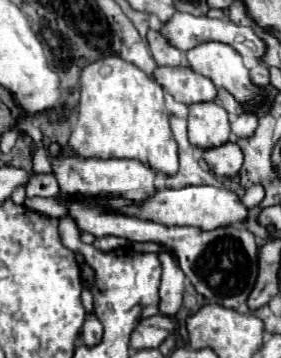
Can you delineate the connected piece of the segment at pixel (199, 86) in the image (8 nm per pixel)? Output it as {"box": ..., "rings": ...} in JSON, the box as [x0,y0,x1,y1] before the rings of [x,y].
{"box":[151,66,217,104],"rings":[[[175,66],[175,68],[155,68],[151,72],[151,78],[169,92],[177,102],[183,104],[195,104],[195,102],[211,102],[217,96],[215,84],[193,72],[191,68]]]}

